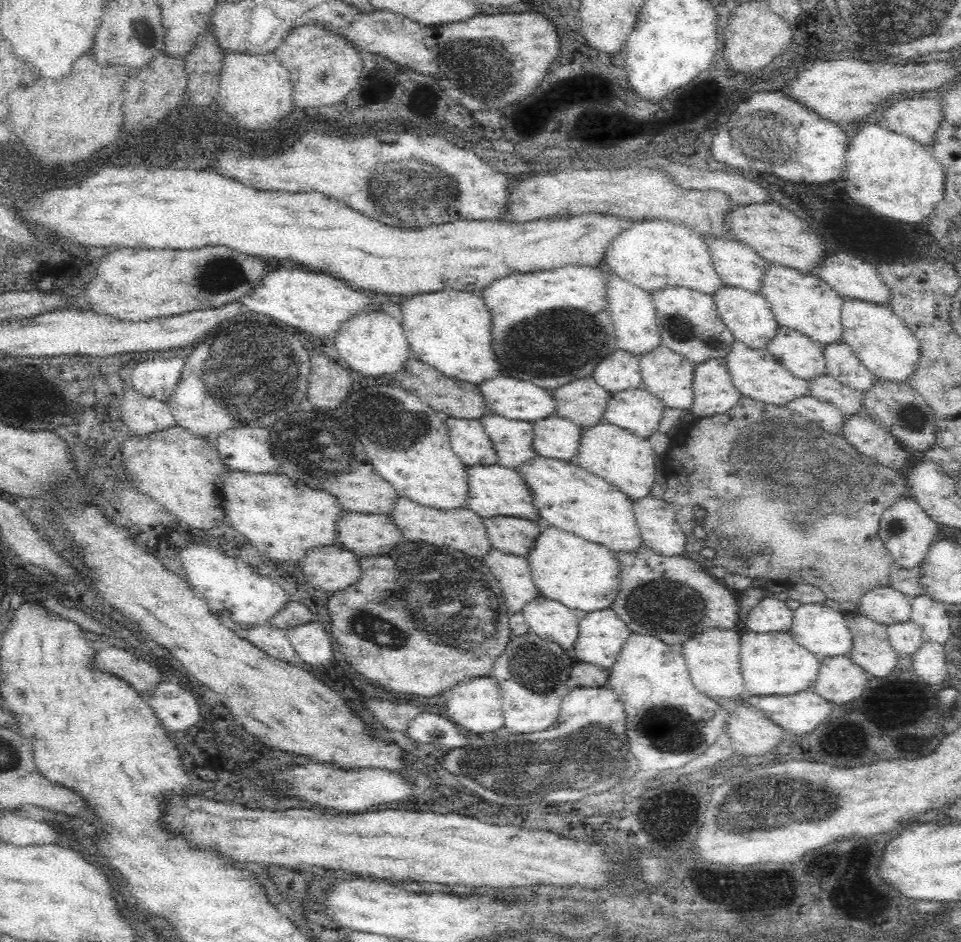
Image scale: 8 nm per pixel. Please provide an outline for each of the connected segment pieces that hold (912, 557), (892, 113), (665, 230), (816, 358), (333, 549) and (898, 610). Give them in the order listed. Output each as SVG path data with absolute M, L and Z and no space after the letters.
M911 495L898 499L892 506L881 514L879 537L891 552L896 565L908 568L917 568L924 558L930 544L938 538L938 525L926 514L926 511Z
M904 98L890 100L882 112L882 124L886 128L910 137L928 146L940 126L940 103L934 98Z
M650 220L638 226L634 224L630 230L620 232L604 252L604 264L614 274L649 293L664 286L682 286L710 295L723 285L722 279L712 267L702 235L696 227L678 222Z
M780 327L766 350L782 368L805 381L827 374L821 346L800 332Z
M316 546L306 552L302 574L314 586L330 592L348 588L360 576L358 556L340 546Z
M889 586L868 589L857 607L861 616L887 627L911 618L909 597Z

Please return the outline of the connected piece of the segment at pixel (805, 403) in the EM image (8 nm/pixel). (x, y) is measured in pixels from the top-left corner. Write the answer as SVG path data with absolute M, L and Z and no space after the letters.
M812 396L796 398L786 404L794 414L800 414L808 422L816 422L816 426L843 436L842 424L844 415L841 410L832 404L821 402Z

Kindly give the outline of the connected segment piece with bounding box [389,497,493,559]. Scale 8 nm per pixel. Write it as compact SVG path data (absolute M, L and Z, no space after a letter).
M397 497L394 508L389 514L396 523L398 531L402 533L404 540L424 541L436 546L449 546L478 559L483 559L493 549L490 539L486 535L484 523L482 523L483 518L467 507L436 510L415 503L408 497Z

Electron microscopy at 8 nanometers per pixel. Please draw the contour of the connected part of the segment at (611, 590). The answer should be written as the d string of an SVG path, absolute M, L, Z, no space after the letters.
M543 526L528 552L527 563L540 595L561 602L580 615L611 606L620 590L620 563L602 544L584 540L565 530Z

